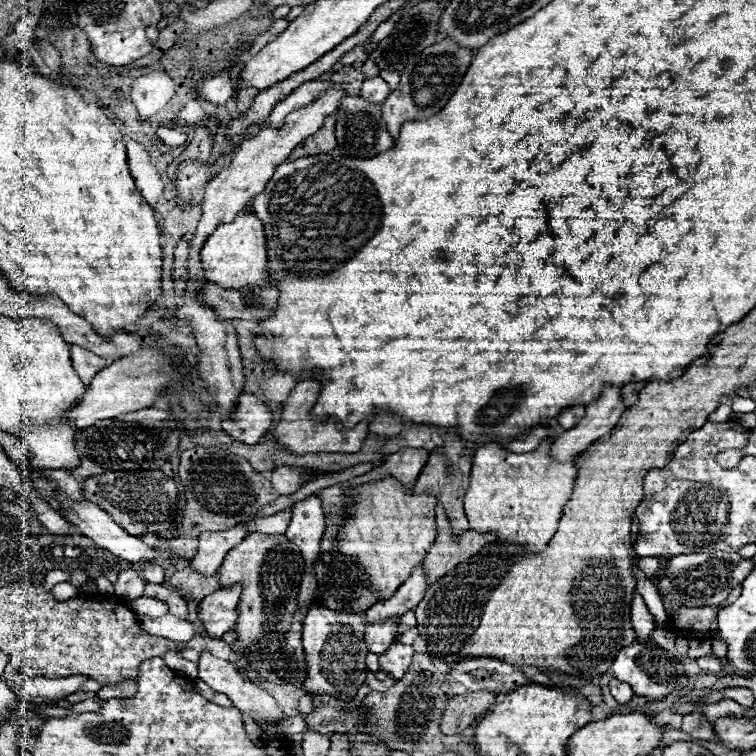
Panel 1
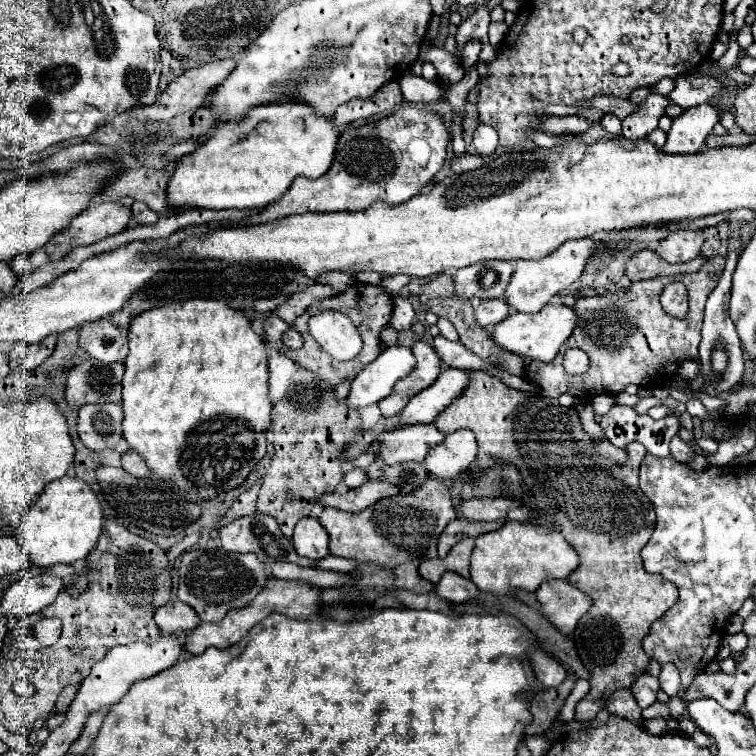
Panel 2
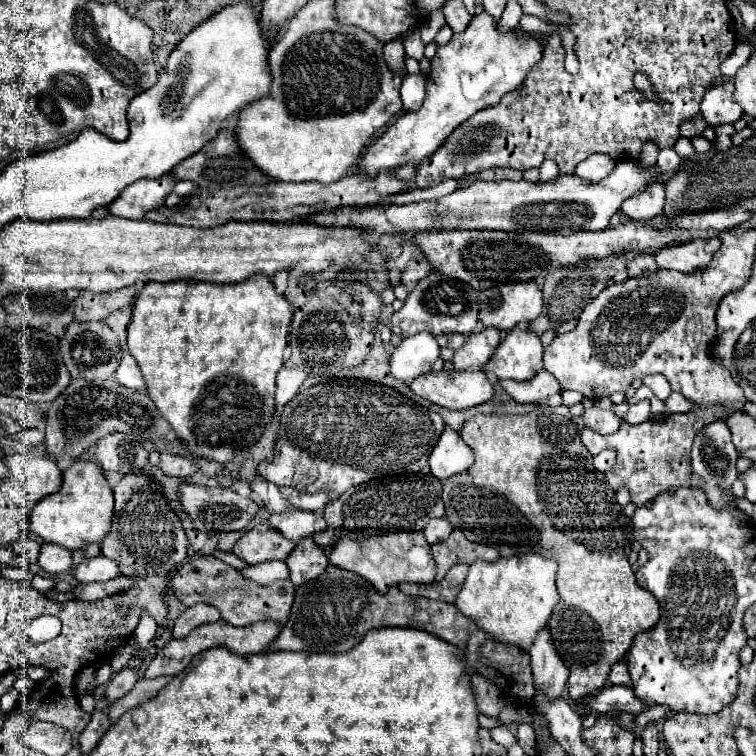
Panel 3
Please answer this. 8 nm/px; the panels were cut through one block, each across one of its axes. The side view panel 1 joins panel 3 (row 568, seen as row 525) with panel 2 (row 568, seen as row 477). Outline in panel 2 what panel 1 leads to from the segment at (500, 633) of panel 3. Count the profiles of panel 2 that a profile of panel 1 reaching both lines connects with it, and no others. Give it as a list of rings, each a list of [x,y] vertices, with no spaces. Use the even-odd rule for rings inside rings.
[[[516,520],[506,522],[500,530],[478,536],[470,560],[472,582],[480,590],[494,594],[508,594],[516,588],[536,592],[544,578],[568,578],[578,568],[578,554],[560,530]]]

